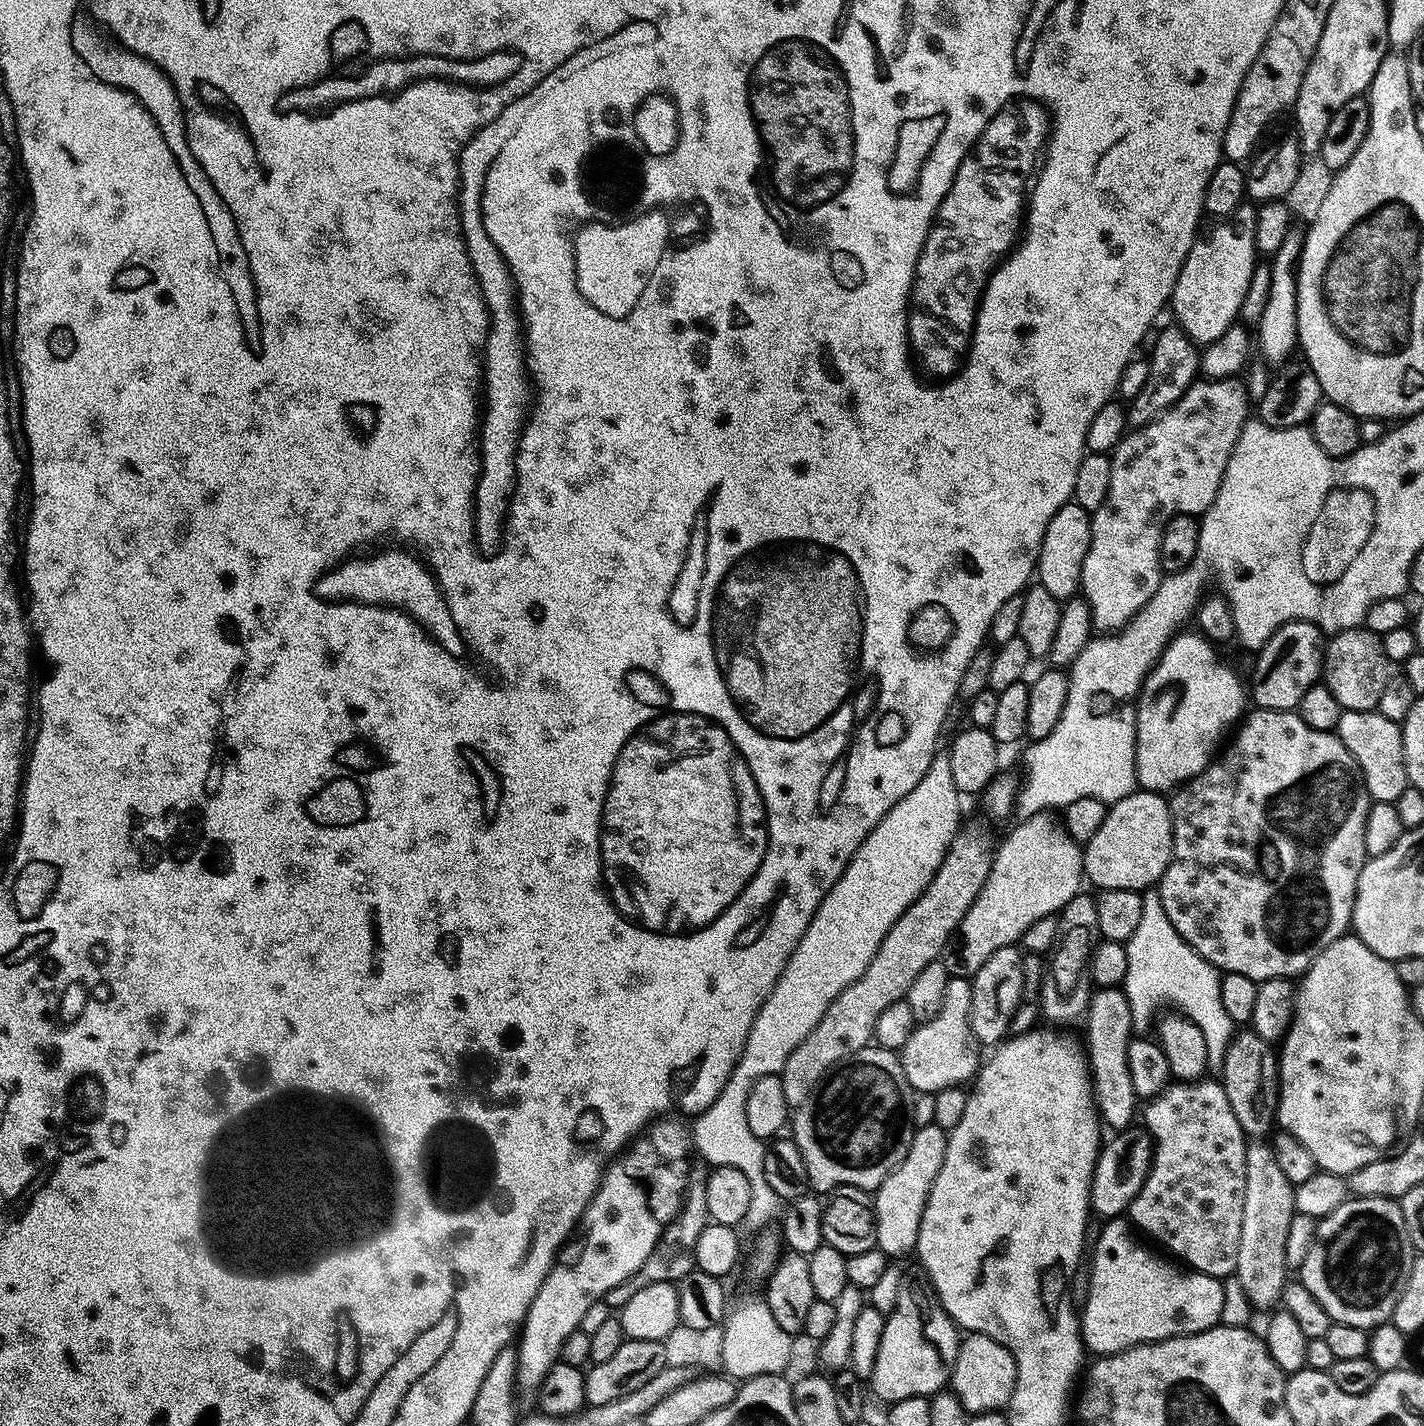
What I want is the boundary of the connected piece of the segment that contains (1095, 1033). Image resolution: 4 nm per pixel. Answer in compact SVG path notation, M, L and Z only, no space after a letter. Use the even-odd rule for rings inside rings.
M1099 988L1089 997L1086 1013L1086 1055L1089 1072L1092 1076L1092 1096L1101 1123L1111 1131L1123 1131L1133 1123L1134 1112L1138 1110L1138 1098L1134 1094L1127 1055L1129 1042L1133 1039L1134 1029L1129 1000L1123 989ZM1094 993L1094 994L1093 994ZM1137 1104L1137 1108L1136 1108Z

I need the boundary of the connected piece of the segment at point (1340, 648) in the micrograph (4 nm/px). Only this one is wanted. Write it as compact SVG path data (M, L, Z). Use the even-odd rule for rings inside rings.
M1363 626L1345 628L1327 641L1324 650L1322 683L1338 698L1341 709L1350 712L1371 712L1382 698L1382 690L1390 675L1390 661L1380 637Z

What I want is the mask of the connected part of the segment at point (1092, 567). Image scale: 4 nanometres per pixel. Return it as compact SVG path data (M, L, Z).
M1236 378L1230 380L1197 379L1195 383L1191 384L1186 392L1182 394L1173 405L1169 406L1168 409L1161 413L1160 416L1146 425L1133 427L1131 431L1121 438L1120 445L1112 449L1110 453L1112 457L1110 490L1106 490L1106 502L1102 502L1102 506L1098 511L1092 513L1090 550L1086 554L1086 562L1082 562L1082 578L1080 579L1080 592L1085 602L1090 606L1092 627L1097 633L1119 633L1121 628L1125 628L1125 626L1132 621L1134 614L1138 614L1138 610L1142 610L1142 606L1146 606L1146 602L1150 602L1154 590L1158 590L1158 586L1162 579L1162 569L1160 567L1160 559L1158 558L1158 546L1162 538L1162 530L1166 526L1168 519L1177 514L1199 517L1201 514L1207 512L1208 507L1214 502L1214 498L1222 486L1222 478L1226 474L1226 462L1230 462L1230 454L1238 442L1238 434L1242 434L1244 425L1247 424L1250 419L1250 413L1248 413L1248 392L1239 384L1240 382L1241 381Z

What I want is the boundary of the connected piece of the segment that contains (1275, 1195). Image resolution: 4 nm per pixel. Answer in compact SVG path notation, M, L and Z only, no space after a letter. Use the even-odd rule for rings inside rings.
M1264 1140L1249 1141L1246 1150L1246 1193L1242 1208L1242 1235L1238 1246L1238 1262L1234 1276L1239 1280L1251 1307L1255 1309L1273 1307L1280 1299L1281 1291L1288 1281L1288 1267L1285 1262L1286 1235L1290 1222L1296 1215L1293 1194L1295 1187L1279 1169L1271 1145Z

